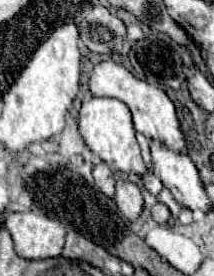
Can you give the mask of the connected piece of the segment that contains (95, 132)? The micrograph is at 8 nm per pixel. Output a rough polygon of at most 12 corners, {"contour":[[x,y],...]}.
{"contour":[[89,98],[77,120],[89,150],[113,172],[145,172],[131,112]]}

